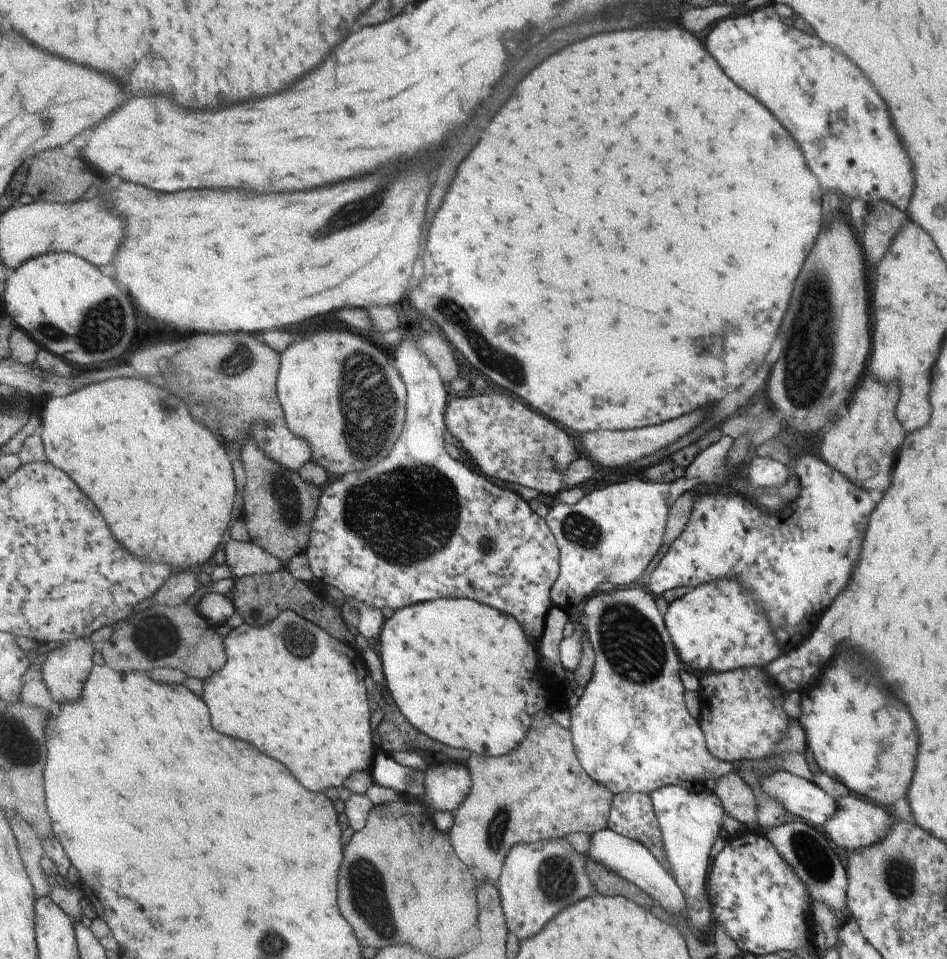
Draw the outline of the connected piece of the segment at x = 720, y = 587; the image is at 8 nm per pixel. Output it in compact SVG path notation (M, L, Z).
M717 579L693 589L668 605L664 620L681 660L697 675L741 667L761 668L781 654L762 608L734 579Z

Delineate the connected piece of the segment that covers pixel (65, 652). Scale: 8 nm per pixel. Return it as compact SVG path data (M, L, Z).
M77 639L49 652L42 666L44 681L57 704L74 703L84 695L95 651L94 643Z

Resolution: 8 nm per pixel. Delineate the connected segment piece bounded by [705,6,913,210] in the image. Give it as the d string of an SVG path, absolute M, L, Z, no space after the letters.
M771 6L754 8L750 14L725 17L707 32L705 48L709 49L711 58L723 74L761 102L791 134L803 152L807 168L823 190L830 194L841 192L847 198L859 198L865 204L875 198L883 198L895 208L905 210L913 186L911 169L877 92L843 54L837 54L815 36L807 36L791 26L785 26L780 19Z

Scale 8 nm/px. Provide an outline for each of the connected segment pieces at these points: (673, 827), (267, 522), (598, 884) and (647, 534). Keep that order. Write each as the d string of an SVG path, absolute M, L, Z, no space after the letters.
M671 785L653 791L651 794L662 833L665 852L672 866L672 874L680 884L688 904L688 918L699 932L699 939L705 940L707 926L713 918L707 893L707 848L715 842L721 830L723 807L717 795L710 790L691 792L681 785Z
M253 438L247 440L241 459L247 473L242 516L251 542L281 559L285 566L293 555L305 554L311 543L312 524L320 506L323 486L305 482L295 471L268 457Z
M588 856L586 867L597 894L612 897L624 896L649 910L657 905L657 901L649 896L649 893L644 892L636 884L620 877L618 874L607 870L607 867L602 864L592 861Z
M722 436L719 440L702 450L686 470L686 475L670 483L656 483L650 480L629 480L623 484L611 484L601 490L587 490L585 495L574 505L558 503L550 508L549 514L544 518L548 521L549 528L556 536L560 548L560 578L553 585L552 601L555 607L567 611L567 608L575 608L579 602L587 600L595 594L595 591L603 582L610 582L617 586L631 586L643 576L643 572L649 568L657 552L664 544L664 536L668 530L668 518L672 512L672 506L679 500L682 494L689 489L695 489L701 484L728 485L739 494L746 490L756 489L746 479L737 479L735 474L727 477L724 475L725 457L733 440Z

